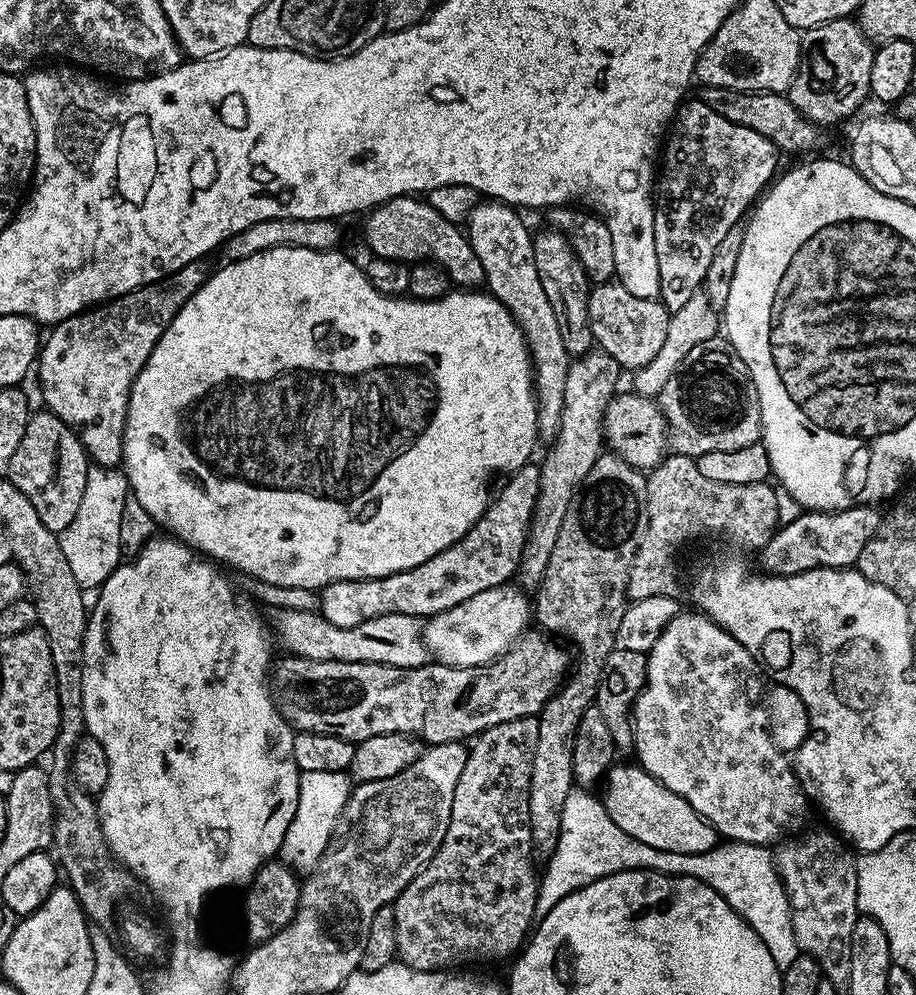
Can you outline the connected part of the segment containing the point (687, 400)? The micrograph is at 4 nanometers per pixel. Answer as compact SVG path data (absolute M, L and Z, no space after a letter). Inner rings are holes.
M724 338L694 346L674 378L662 386L658 403L668 420L671 451L677 456L695 458L714 454L714 450L742 450L742 446L761 443L764 435L754 378L746 362Z

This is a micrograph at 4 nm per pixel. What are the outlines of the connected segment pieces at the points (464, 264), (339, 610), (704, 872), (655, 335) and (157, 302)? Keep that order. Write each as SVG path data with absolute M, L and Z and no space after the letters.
M419 195L396 196L371 209L363 217L364 244L372 256L405 262L435 261L460 290L476 290L484 284L482 262L470 246L465 229L457 221L444 216L439 207L427 204Z
M523 464L505 480L508 481L504 489L491 497L487 510L480 515L478 522L474 522L474 526L470 526L470 530L466 530L454 546L446 546L446 550L410 570L373 580L343 580L328 584L318 592L320 615L326 618L326 622L334 622L334 626L347 628L382 614L431 618L458 606L466 598L474 598L474 594L482 594L482 590L509 583L520 571L524 543L528 540L532 515L538 502L540 464Z
M573 786L566 794L566 806L562 810L562 826L558 842L547 857L548 865L542 868L542 875L536 889L536 916L545 916L562 898L579 888L585 888L598 878L606 878L615 872L625 872L635 868L651 868L654 872L666 872L673 876L693 876L706 886L718 890L733 910L766 942L770 958L783 970L802 955L794 938L792 907L788 895L780 881L780 871L776 868L774 852L763 844L737 844L720 842L716 847L702 854L674 854L654 850L638 838L630 838L622 826L614 826L614 818L606 814L603 799L589 789Z
M600 282L589 291L588 317L595 347L614 358L621 369L635 372L646 366L666 342L669 311L660 300L634 298L619 282Z
M203 259L190 262L186 266L182 266L182 270L178 270L174 274L164 276L160 280L156 280L152 284L147 284L141 288L135 288L130 290L126 294L121 296L115 296L114 299L102 304L97 304L91 308L85 308L76 316L66 318L61 324L55 325L51 329L52 332L47 333L46 339L43 341L40 355L38 357L38 372L40 368L40 396L44 399L43 407L54 413L58 418L62 418L62 422L66 422L71 426L72 431L75 432L77 438L84 443L84 448L88 451L89 457L97 465L105 469L115 469L117 465L124 459L124 427L126 426L126 418L128 417L128 399L130 398L130 390L132 389L132 383L134 378L138 378L138 374L142 370L142 366L146 362L146 358L150 358L150 350L154 350L154 346L158 342L158 338L162 338L162 334L166 330L166 326L174 318L174 314L178 314L178 310L184 303L189 300L195 292L200 288L205 287L210 275L210 268L204 265Z

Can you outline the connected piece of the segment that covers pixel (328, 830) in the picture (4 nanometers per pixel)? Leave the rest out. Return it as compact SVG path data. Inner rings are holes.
M310 770L301 772L298 786L298 810L294 810L294 822L286 830L286 838L278 853L279 859L300 874L307 874L318 866L326 846L336 833L340 815L354 787L347 772Z

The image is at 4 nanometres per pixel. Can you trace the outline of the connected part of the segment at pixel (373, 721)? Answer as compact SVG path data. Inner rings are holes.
M525 631L509 651L496 660L473 668L455 668L439 662L429 662L417 668L399 668L385 664L311 660L288 654L271 673L270 691L277 710L296 732L334 734L353 742L374 738L378 734L406 734L428 746L459 744L490 730L490 726L514 722L514 718L539 717L550 697L560 691L560 685L570 672L569 649L543 631L532 631Z

